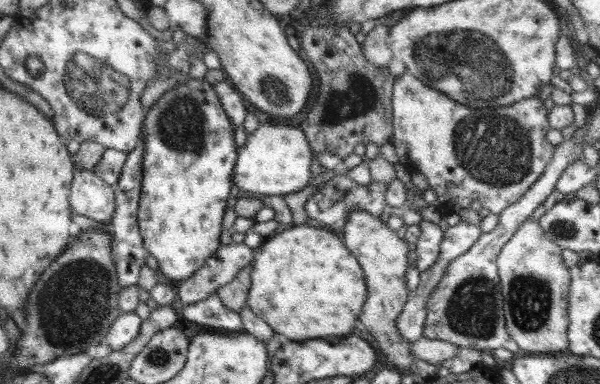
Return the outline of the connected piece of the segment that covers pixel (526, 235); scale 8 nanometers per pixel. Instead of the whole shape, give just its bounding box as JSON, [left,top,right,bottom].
[496,219,571,353]

